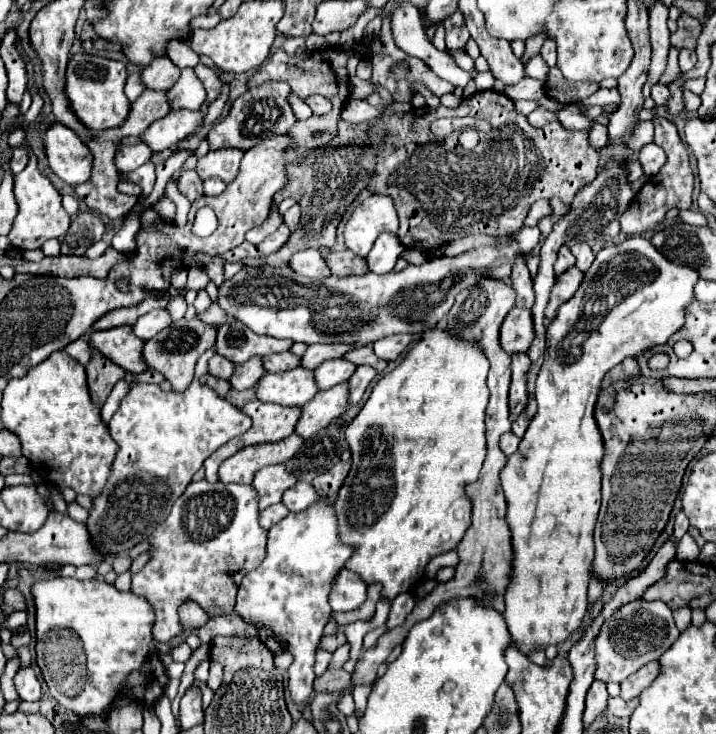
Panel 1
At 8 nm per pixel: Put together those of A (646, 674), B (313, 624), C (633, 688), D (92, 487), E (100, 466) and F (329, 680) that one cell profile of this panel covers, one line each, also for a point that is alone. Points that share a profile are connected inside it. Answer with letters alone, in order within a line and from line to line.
A C
B
D E
F

